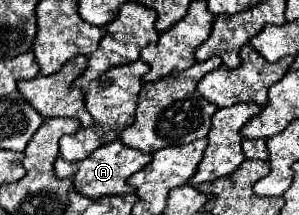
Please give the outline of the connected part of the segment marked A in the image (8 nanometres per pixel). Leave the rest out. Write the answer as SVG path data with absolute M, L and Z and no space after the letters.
M116 138L110 144L104 144L102 148L94 150L86 160L80 162L66 162L64 158L56 158L54 162L54 170L58 178L70 178L74 182L74 188L88 196L88 198L102 198L102 196L112 196L112 194L130 194L134 192L132 186L126 184L126 180L142 170L146 164L152 162L152 154L142 154L140 150L132 150L128 146L122 144L120 138Z

